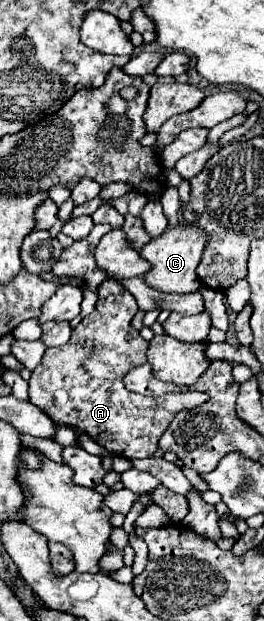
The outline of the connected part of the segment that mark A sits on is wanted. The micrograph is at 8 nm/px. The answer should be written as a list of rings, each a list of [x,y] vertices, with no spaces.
[[[108,278],[98,288],[94,312],[74,328],[68,344],[46,350],[28,382],[30,402],[44,410],[54,422],[86,432],[94,442],[124,458],[152,456],[174,414],[186,408],[196,408],[208,400],[206,394],[200,392],[148,398],[124,388],[122,378],[128,370],[144,362],[148,350],[148,342],[130,326],[136,312],[136,298],[118,280]]]

